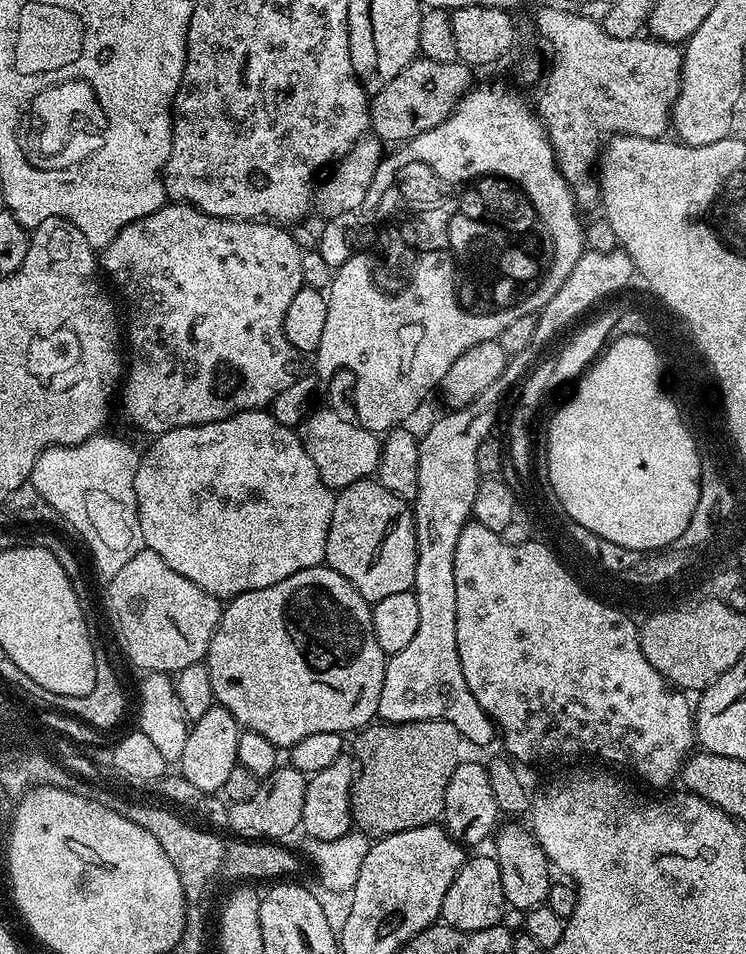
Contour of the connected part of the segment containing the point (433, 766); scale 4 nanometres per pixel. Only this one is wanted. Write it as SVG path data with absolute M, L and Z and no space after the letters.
M427 720L405 724L373 722L359 729L355 737L354 755L360 761L360 770L352 786L352 815L359 831L372 838L405 832L418 826L437 823L443 817L446 802L446 782L450 774L462 763L460 744L462 737L450 722Z

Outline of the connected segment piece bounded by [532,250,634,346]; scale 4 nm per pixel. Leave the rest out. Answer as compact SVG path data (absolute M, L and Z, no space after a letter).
M586 250L582 254L582 258L578 258L578 262L574 266L574 270L570 270L570 278L566 278L566 282L563 283L563 285L558 289L558 294L554 294L554 298L550 298L550 302L546 302L546 306L538 313L536 316L536 329L534 330L534 338L532 339L532 344L538 346L539 344L548 344L551 342L552 339L555 338L556 335L559 334L560 331L563 330L564 327L567 326L567 324L572 324L575 322L576 319L579 318L580 315L583 314L583 312L588 312L591 310L592 307L595 306L596 303L599 302L600 299L603 298L603 296L608 296L611 294L611 292L620 292L623 290L624 287L627 286L628 283L631 282L633 276L634 280L634 269L632 266L632 259L630 259L629 256L627 256L624 251L622 250L615 250L610 253L600 253L600 252L594 252L591 250Z

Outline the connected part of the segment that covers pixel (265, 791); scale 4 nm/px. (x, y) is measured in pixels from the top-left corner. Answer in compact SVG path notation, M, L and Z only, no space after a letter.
M291 766L277 767L271 776L261 783L258 794L247 802L232 804L228 809L227 827L237 837L251 841L284 842L292 831L300 828L302 802L306 802L308 776Z

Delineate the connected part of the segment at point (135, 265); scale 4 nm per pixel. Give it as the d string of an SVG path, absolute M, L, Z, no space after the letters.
M168 202L168 203L165 203L165 205L164 205L164 207L163 207L163 208L159 208L159 209L158 209L158 210L154 210L154 214L148 214L148 215L147 215L147 216L146 216L146 218L142 218L142 219L141 219L141 220L139 220L139 221L138 221L138 222L130 222L130 223L129 223L129 224L128 224L128 225L126 225L126 227L124 227L124 229L122 229L122 231L121 231L121 232L119 232L119 233L118 233L118 234L117 234L117 236L116 236L116 237L114 237L114 238L113 238L113 240L111 240L111 241L110 241L110 243L109 243L109 244L107 244L107 246L105 246L105 248L104 248L104 249L103 249L103 250L102 250L102 255L101 255L101 256L100 256L100 257L99 257L99 260L98 260L98 264L99 264L99 267L100 267L100 268L101 268L101 269L102 269L102 272L103 272L103 275L104 275L104 276L105 276L105 277L107 277L107 276L106 276L106 275L108 275L108 276L109 276L109 278L110 278L110 279L112 279L112 284L113 284L113 285L112 285L112 284L111 284L111 287L112 287L112 288L113 288L113 289L115 289L115 288L114 288L114 287L116 287L116 288L117 288L117 290L118 290L118 291L120 291L120 296L121 296L121 297L120 297L120 296L119 296L119 299L120 299L120 300L121 300L121 301L122 301L122 304L123 304L123 300L122 300L122 299L124 299L124 304L125 304L125 306L126 306L126 307L128 307L128 320L127 320L127 316L126 316L126 340L127 340L127 343L128 343L128 340L129 340L129 342L130 342L130 343L132 343L132 348L133 348L133 350L134 350L134 351L136 351L136 352L140 352L140 357L138 357L138 358L137 358L137 360L136 360L136 361L134 361L134 362L133 362L133 364L131 364L131 363L129 363L129 364L128 364L128 365L127 365L127 368L126 368L126 375L125 375L125 376L124 376L124 377L123 377L123 380L122 380L122 392L123 392L123 388L124 388L124 412L125 412L125 414L126 414L126 415L128 415L128 420L129 420L129 422L130 422L130 423L132 423L132 424L133 424L133 426L134 426L134 427L136 427L136 428L141 428L141 430L142 430L142 431L144 431L144 432L152 432L152 433L151 433L151 434L159 434L159 433L162 433L162 432L169 432L169 431L170 431L170 430L174 430L174 429L175 429L175 428L181 428L181 427L182 427L182 426L194 426L194 425L195 425L195 424L209 424L209 423L210 423L210 422L218 422L218 421L219 421L219 420L225 420L225 419L226 419L226 418L230 418L230 417L231 417L231 416L233 416L233 415L234 415L234 414L238 414L238 413L239 413L239 412L254 412L254 411L257 411L257 410L264 410L264 409L267 409L267 408L268 408L268 407L269 407L269 405L271 405L271 403L272 403L272 401L273 401L273 400L276 400L276 399L277 399L277 398L278 398L278 394L282 394L282 390L286 390L286 389L287 389L287 388L289 388L289 386L291 386L291 384L293 384L293 383L294 383L294 381L295 381L295 380L299 380L299 379L301 379L301 376L302 376L302 372L300 372L300 360L302 360L302 353L301 353L301 352L299 352L299 350L297 350L297 348L296 348L296 347L294 347L294 345L293 345L293 344L292 344L292 343L291 343L291 342L289 342L289 341L288 341L288 339L287 339L287 338L286 338L286 334L285 334L285 333L284 333L284 319L285 319L285 318L286 318L286 310L290 310L290 301L292 301L292 299L294 299L294 294L298 294L298 290L299 290L299 289L300 289L300 288L302 288L302 287L305 287L305 282L304 282L304 279L303 279L303 278L302 278L302 262L301 262L301 261L300 261L300 258L301 258L301 255L302 255L302 248L299 248L299 246L298 246L298 245L296 245L296 240L295 240L295 238L294 238L294 237L292 237L292 236L291 236L291 234L290 234L290 233L288 233L288 232L287 232L287 230L286 230L286 229L284 229L284 228L287 228L287 227L284 227L284 226L281 226L281 225L280 225L280 224L279 224L279 223L276 223L276 222L261 222L261 221L260 221L260 220L231 220L231 219L230 219L230 218L222 218L222 217L221 217L221 216L211 216L211 215L210 215L210 214L206 214L206 213L205 213L205 212L200 212L200 211L199 211L199 210L197 210L197 208L195 208L195 207L194 207L194 205L192 205L192 204L177 204L177 203L175 203L175 202Z

